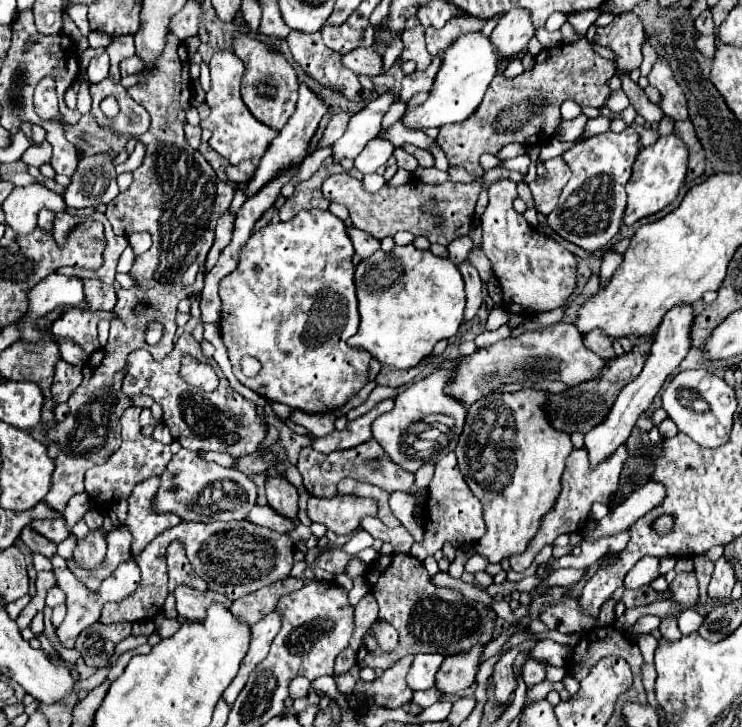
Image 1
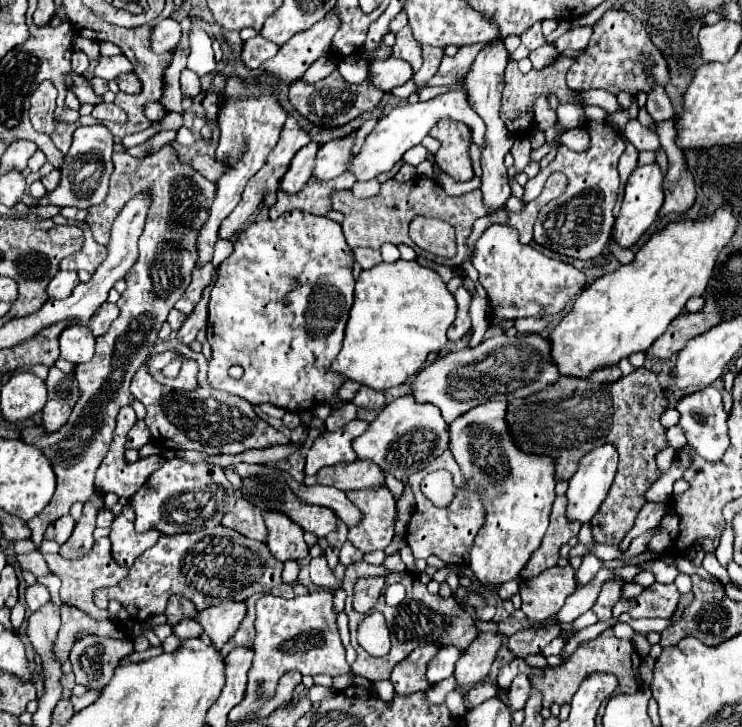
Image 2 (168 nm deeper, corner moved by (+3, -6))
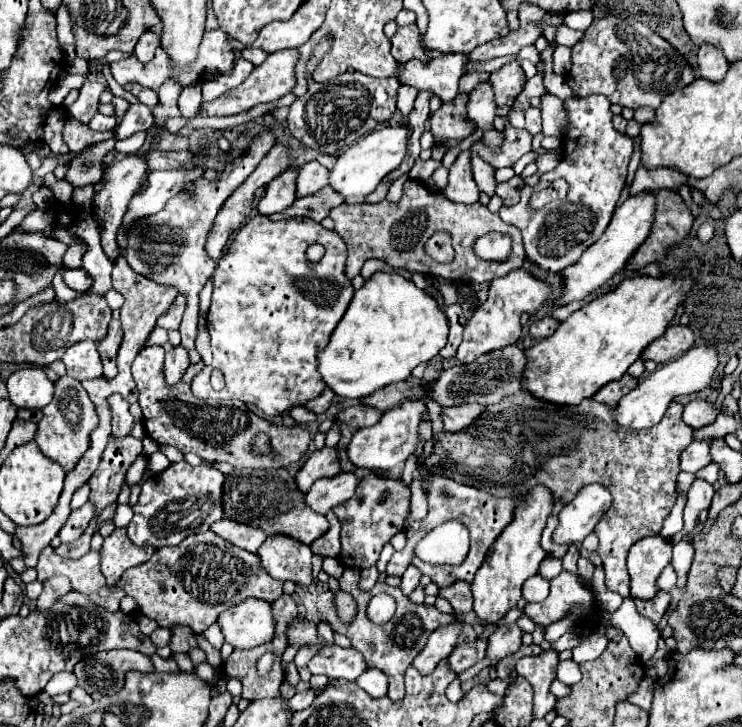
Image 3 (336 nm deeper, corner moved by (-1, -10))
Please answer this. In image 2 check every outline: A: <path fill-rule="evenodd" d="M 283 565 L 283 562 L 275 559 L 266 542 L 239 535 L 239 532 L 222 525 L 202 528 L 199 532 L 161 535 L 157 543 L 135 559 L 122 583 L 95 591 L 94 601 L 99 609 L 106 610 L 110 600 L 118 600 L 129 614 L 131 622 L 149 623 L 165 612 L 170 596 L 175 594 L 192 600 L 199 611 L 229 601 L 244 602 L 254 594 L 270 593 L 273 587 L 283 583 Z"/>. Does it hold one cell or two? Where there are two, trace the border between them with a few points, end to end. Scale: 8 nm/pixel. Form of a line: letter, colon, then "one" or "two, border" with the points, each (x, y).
A: one

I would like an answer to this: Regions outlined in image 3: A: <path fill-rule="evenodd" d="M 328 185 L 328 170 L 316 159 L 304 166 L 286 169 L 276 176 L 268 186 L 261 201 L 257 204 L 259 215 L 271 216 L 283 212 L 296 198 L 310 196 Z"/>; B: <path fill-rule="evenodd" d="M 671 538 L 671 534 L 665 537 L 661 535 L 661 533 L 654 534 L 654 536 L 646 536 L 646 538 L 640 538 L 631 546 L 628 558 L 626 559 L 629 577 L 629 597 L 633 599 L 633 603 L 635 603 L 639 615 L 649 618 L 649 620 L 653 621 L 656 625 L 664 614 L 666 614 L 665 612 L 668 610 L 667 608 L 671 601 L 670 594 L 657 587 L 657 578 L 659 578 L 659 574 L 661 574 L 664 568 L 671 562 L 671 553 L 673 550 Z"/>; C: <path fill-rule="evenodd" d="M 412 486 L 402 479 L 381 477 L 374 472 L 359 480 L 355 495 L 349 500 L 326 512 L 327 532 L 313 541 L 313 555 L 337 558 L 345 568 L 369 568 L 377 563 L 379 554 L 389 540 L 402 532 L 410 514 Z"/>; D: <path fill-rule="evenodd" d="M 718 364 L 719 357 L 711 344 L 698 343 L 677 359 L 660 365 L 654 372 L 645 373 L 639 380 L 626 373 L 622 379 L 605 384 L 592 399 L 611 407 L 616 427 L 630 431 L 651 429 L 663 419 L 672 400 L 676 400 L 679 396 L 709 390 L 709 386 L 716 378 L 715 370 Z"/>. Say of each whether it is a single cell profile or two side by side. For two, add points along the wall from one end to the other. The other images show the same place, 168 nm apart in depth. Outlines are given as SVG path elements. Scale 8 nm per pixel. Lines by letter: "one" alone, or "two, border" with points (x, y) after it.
A: two, border (299, 168), (295, 174), (294, 195), (296, 197)
B: two, border (660, 591), (651, 599), (633, 599)
C: two, border (333, 509), (332, 511), (341, 526), (339, 532), (340, 547), (336, 557)
D: two, border (638, 380), (618, 400), (613, 409)

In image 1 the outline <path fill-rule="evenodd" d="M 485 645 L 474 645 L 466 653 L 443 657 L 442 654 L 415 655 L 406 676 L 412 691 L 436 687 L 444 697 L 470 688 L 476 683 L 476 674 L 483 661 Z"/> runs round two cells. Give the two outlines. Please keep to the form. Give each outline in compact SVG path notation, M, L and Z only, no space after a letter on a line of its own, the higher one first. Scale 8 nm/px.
M474 645L466 653L445 657L442 667L435 674L434 687L441 690L444 697L470 688L476 683L476 674L483 661L485 645Z
M418 654L415 655L413 664L406 676L407 685L412 691L428 690L434 687L435 674L442 667L442 654Z

